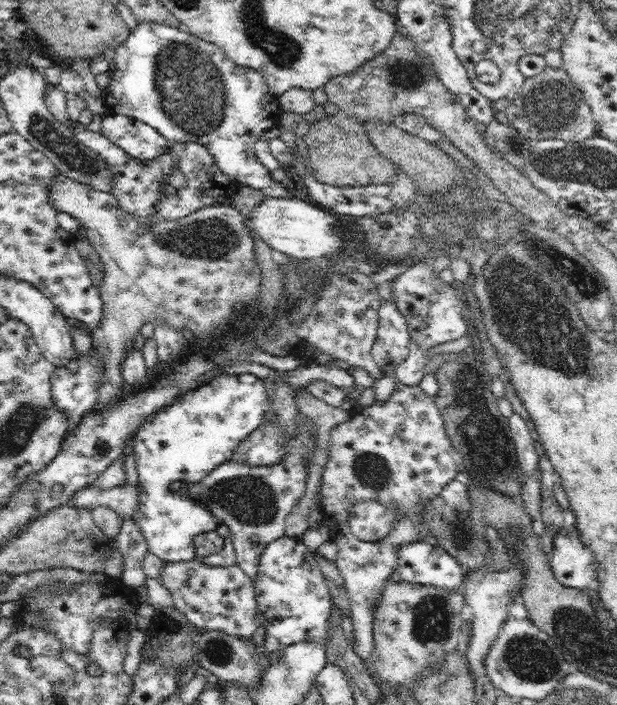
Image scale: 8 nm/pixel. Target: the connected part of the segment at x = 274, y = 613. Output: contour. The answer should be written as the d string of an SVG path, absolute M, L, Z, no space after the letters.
M279 537L266 546L264 553L260 556L258 572L255 576L255 595L258 606L259 625L266 629L285 647L292 642L300 640L318 640L327 645L329 619L333 614L333 602L330 596L330 589L326 585L324 573L318 567L315 559L316 552L309 550L305 541L298 537Z

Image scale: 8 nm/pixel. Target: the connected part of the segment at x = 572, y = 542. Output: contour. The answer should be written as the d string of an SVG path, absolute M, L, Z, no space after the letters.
M571 519L570 525L565 525L558 530L557 534L553 537L553 551L550 553L550 570L556 577L558 582L564 586L572 587L573 589L586 590L589 587L594 588L597 584L597 574L594 564L594 553L582 543L580 534L572 531L576 528L573 520Z

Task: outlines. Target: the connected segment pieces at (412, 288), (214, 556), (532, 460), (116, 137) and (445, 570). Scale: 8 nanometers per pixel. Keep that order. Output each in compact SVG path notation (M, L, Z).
M420 257L417 264L408 266L406 272L399 274L397 280L391 282L395 305L406 317L410 333L410 352L404 361L398 364L395 376L399 382L408 386L419 385L426 376L426 364L432 360L428 357L430 348L443 342L456 340L470 331L467 318L467 304L460 297L457 284L446 284L435 272L432 259Z
M222 373L216 378L206 382L204 385L200 385L194 390L189 390L184 394L181 394L171 405L164 406L163 409L157 410L154 414L150 415L139 427L137 433L132 438L132 444L129 447L133 451L134 461L136 461L136 468L138 472L138 486L137 489L139 494L139 508L132 517L132 520L138 525L138 529L141 530L144 539L147 541L148 552L156 555L159 559L165 562L178 562L178 561L191 561L194 559L201 559L201 561L208 566L232 566L237 562L236 552L233 548L232 535L230 535L230 530L228 525L224 525L224 522L216 519L204 505L196 501L192 501L188 494L184 493L184 489L179 492L175 492L172 488L173 484L179 482L185 486L190 486L190 484L196 484L200 480L204 480L212 472L216 470L218 466L224 464L226 461L230 461L233 458L235 450L238 445L250 434L253 430L256 430L267 418L268 412L270 410L269 398L267 393L267 388L263 379L256 377L251 373L243 374L227 374Z
M513 412L509 417L509 427L512 437L514 437L514 443L516 443L516 457L518 457L518 465L520 465L520 484L523 487L528 476L538 470L538 453L534 448L535 442L528 429L528 423L520 418L518 413Z
M108 111L103 115L101 124L103 136L138 160L160 156L169 144L149 124L123 114Z
M417 541L399 547L397 571L401 580L424 586L439 586L448 592L458 592L464 570L444 548L426 541Z

